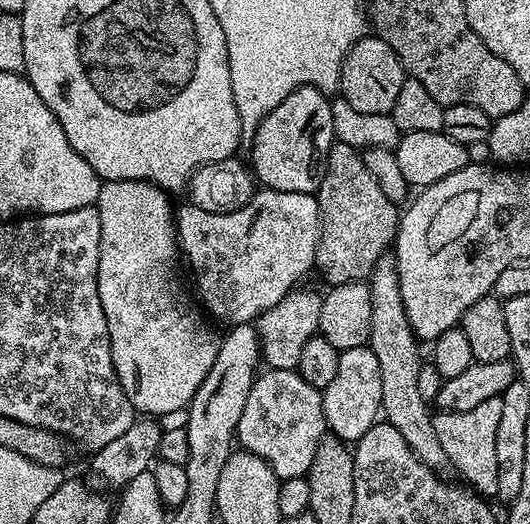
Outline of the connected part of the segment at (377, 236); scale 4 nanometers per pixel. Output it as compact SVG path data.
M334 141L333 147L329 149L325 176L319 184L315 197L321 217L321 231L315 252L316 273L321 273L329 286L368 279L373 265L394 245L399 221L398 203L387 200L387 196L383 196L379 184L371 180L371 172L367 172L367 164L363 164L358 150L339 141Z

